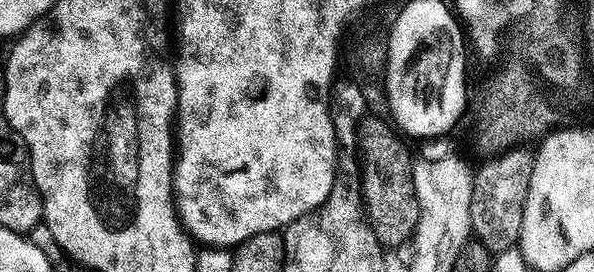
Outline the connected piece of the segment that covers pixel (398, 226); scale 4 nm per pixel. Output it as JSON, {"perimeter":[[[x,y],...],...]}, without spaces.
{"perimeter":[[[365,115],[361,122],[365,126],[365,129],[362,129],[364,141],[360,141],[355,149],[357,153],[361,153],[361,186],[359,186],[359,192],[365,207],[365,216],[368,217],[369,226],[373,229],[373,234],[377,236],[382,246],[401,245],[404,241],[406,244],[417,230],[419,223],[419,207],[413,186],[413,166],[411,156],[409,157],[408,151],[405,150],[404,143],[406,144],[406,142],[400,136],[397,136],[398,138],[393,137],[394,130],[388,124],[385,126],[377,117]]]}

